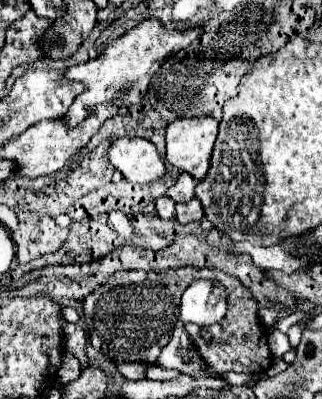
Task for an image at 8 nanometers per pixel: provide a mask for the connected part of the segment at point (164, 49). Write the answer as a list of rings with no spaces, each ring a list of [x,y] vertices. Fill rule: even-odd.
[[[143,20],[133,30],[129,30],[121,38],[107,44],[105,54],[101,54],[99,58],[79,64],[79,66],[71,66],[65,72],[63,82],[81,82],[87,88],[75,98],[75,102],[71,104],[67,114],[61,116],[65,128],[75,128],[75,124],[81,124],[93,112],[95,104],[111,102],[117,108],[129,108],[129,106],[141,104],[149,90],[151,78],[161,68],[161,64],[167,58],[171,58],[173,54],[177,54],[179,50],[183,50],[185,46],[189,46],[199,34],[201,34],[199,28],[187,30],[187,32],[177,32],[177,30],[171,32],[171,30],[163,28],[159,24],[159,20]]]

